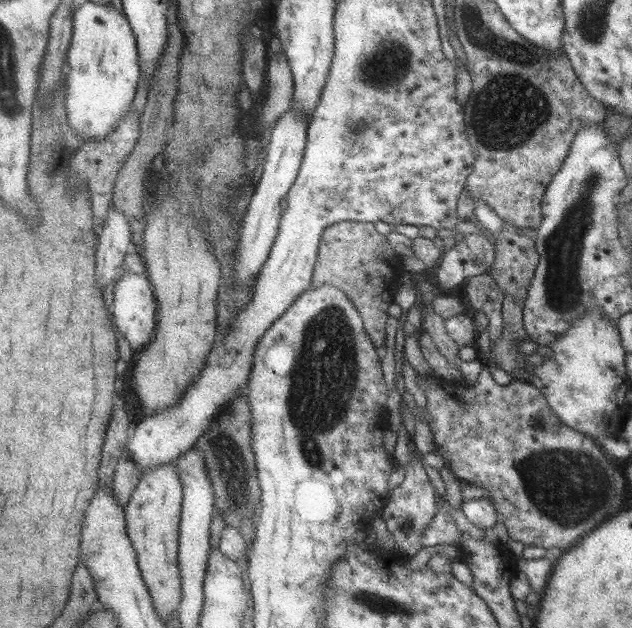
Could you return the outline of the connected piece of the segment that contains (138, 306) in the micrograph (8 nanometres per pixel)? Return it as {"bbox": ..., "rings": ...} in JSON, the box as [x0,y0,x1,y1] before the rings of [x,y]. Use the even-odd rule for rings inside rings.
{"bbox":[111,271,156,352],"rings":[[[128,271],[124,272],[119,279],[114,282],[113,302],[111,306],[111,315],[113,317],[116,331],[126,339],[128,347],[133,352],[140,351],[146,347],[150,339],[154,337],[156,319],[156,305],[152,286],[146,273],[136,274]]]}

